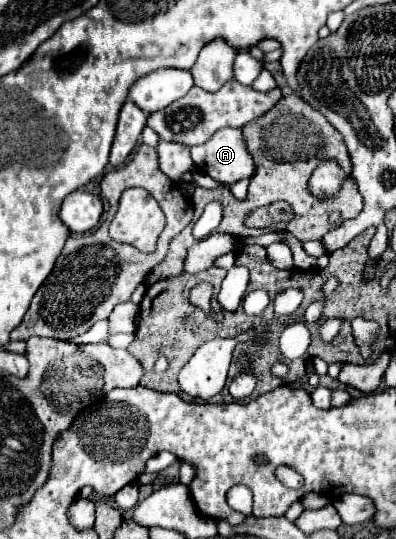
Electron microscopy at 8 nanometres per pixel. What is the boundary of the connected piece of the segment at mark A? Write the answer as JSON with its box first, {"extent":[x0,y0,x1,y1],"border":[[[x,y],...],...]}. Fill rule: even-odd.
{"extent":[190,129,254,185],"border":[[[222,129],[208,143],[190,147],[190,153],[202,173],[224,185],[234,185],[254,173],[242,129]]]}

